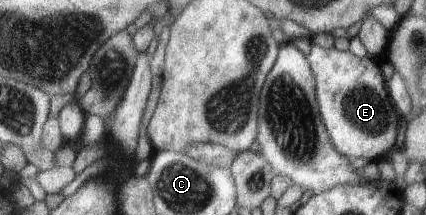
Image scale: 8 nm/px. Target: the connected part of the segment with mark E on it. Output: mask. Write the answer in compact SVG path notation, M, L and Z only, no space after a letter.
M314 43L306 56L315 74L319 111L333 147L350 159L383 159L395 145L402 118L389 97L380 63L368 55L361 58L349 50L323 48Z

